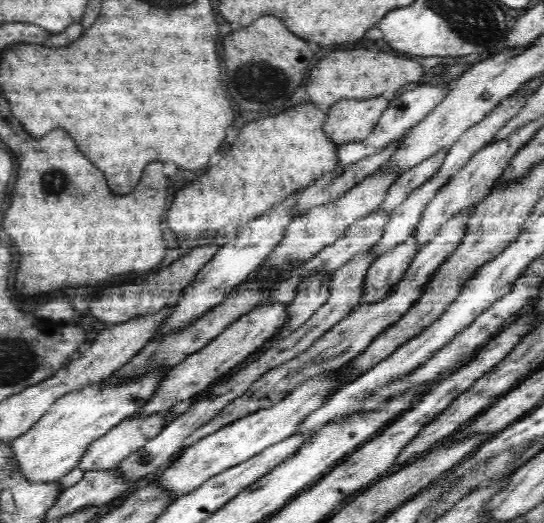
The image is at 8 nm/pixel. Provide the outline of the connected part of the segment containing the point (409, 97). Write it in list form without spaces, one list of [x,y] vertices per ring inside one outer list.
[[[429,81],[420,86],[414,85],[410,91],[404,90],[400,97],[394,97],[389,106],[382,112],[380,119],[377,120],[376,127],[365,137],[364,140],[356,140],[352,143],[338,145],[338,163],[348,165],[355,161],[360,161],[365,157],[370,157],[383,149],[386,149],[392,141],[402,141],[408,132],[426,117],[444,99],[449,90],[449,85],[443,83],[431,83]]]

